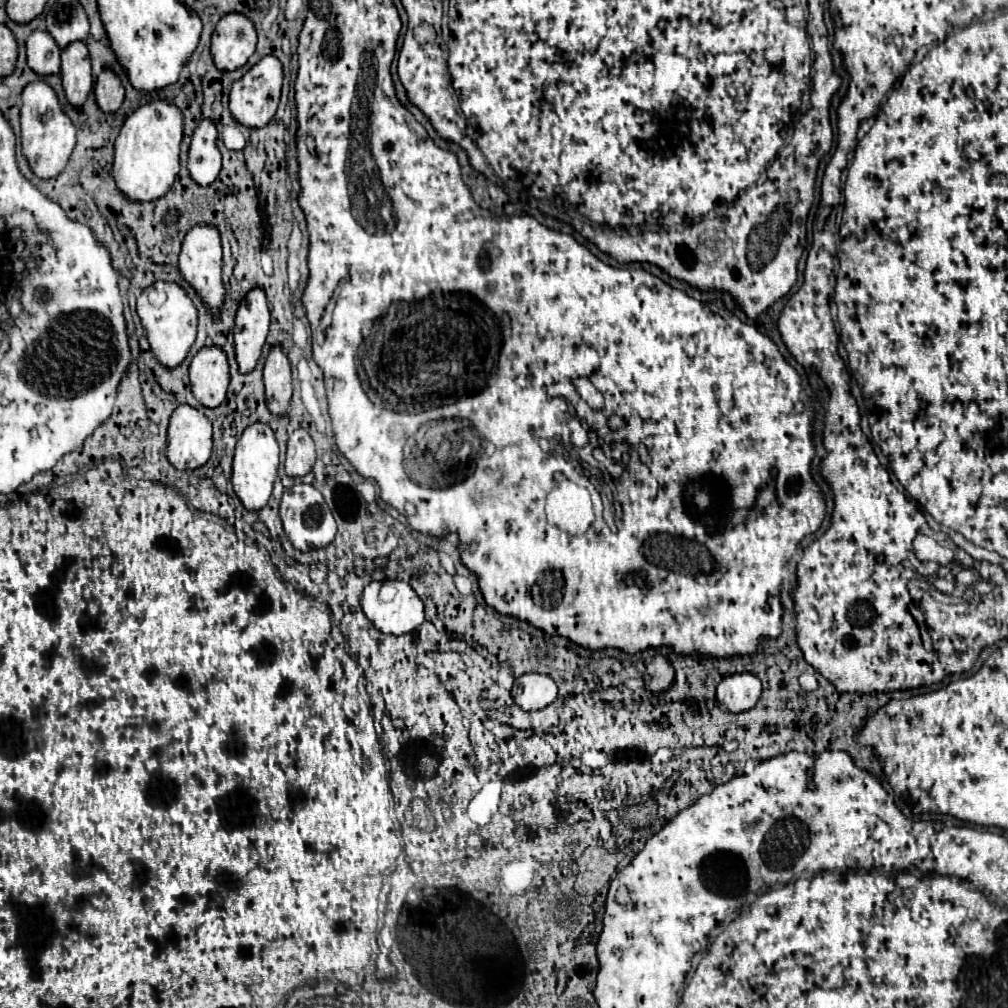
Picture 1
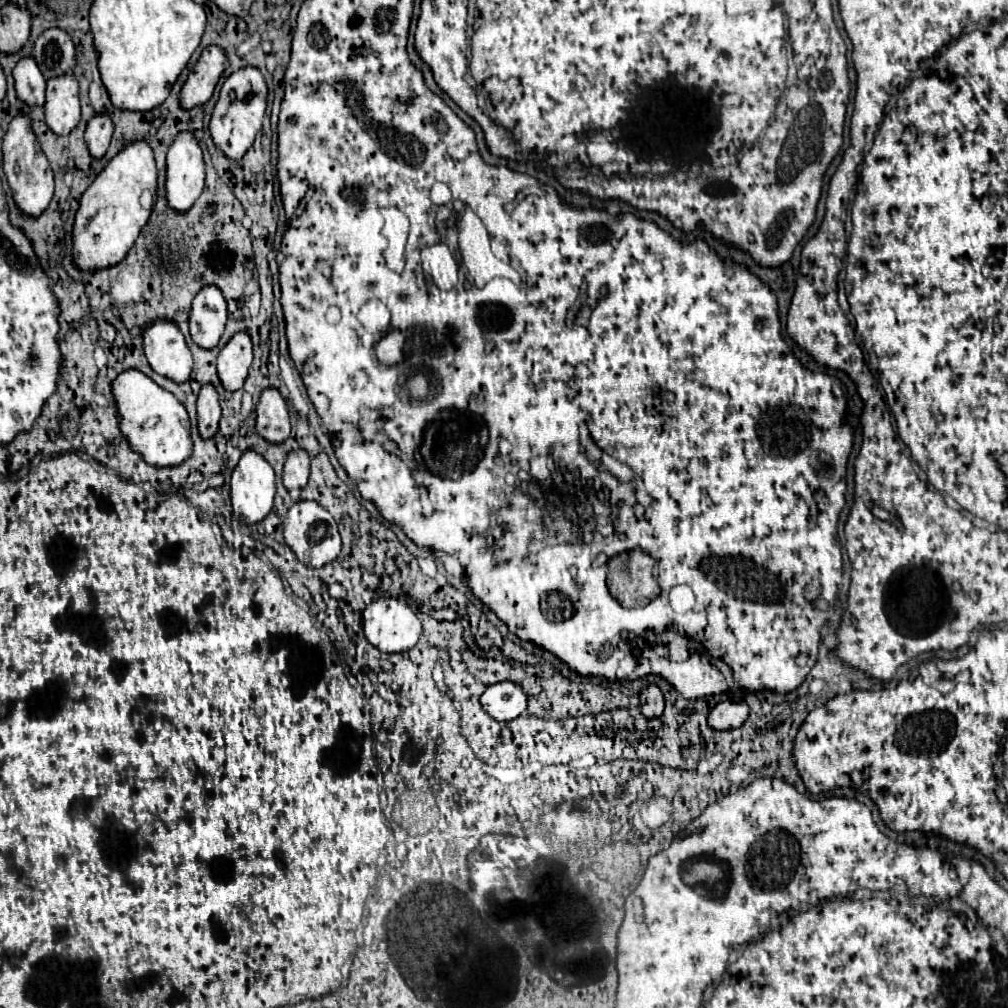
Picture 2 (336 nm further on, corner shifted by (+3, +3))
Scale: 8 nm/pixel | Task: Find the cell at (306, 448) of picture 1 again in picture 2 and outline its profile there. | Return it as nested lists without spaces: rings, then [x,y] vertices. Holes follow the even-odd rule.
[[[293,450],[283,468],[283,484],[287,490],[301,490],[309,480],[309,456],[305,450]]]

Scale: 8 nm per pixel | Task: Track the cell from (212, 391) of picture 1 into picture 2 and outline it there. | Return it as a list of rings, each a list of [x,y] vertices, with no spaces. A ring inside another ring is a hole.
[[[211,384],[203,386],[197,398],[197,420],[199,420],[199,434],[203,440],[209,440],[219,430],[219,418],[221,418],[221,406],[219,396]]]

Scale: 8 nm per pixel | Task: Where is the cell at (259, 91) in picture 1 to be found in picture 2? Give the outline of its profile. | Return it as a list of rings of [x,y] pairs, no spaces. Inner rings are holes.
[[[249,66],[233,72],[221,86],[219,100],[215,104],[209,130],[215,146],[231,160],[241,160],[243,154],[253,146],[255,134],[261,128],[261,120],[265,114],[265,104],[267,104],[267,84],[263,74]]]

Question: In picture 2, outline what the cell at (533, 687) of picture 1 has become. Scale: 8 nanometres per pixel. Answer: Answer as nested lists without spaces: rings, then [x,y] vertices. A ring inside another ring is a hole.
[[[497,682],[481,694],[481,706],[497,722],[511,722],[527,712],[527,696],[513,682]]]

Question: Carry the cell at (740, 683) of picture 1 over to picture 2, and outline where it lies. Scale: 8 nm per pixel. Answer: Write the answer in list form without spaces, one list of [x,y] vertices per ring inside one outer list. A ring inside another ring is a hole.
[[[731,698],[725,702],[719,702],[707,718],[707,724],[715,730],[733,730],[739,728],[749,714],[749,706],[741,698]]]

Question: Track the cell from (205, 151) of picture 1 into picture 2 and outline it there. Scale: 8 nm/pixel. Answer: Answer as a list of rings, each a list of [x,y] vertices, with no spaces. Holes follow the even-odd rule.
[[[181,132],[167,152],[167,204],[175,212],[187,212],[205,184],[203,152],[191,132]]]

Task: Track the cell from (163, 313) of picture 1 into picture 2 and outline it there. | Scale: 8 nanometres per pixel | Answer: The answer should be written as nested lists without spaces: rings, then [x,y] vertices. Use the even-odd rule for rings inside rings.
[[[157,320],[153,326],[145,330],[143,340],[145,340],[145,356],[149,360],[149,366],[157,374],[177,384],[189,380],[193,358],[185,344],[183,334],[173,322]]]

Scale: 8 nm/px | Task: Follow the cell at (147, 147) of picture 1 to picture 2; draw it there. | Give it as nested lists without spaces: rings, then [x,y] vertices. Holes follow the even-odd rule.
[[[133,142],[125,146],[81,194],[73,224],[73,264],[77,268],[85,272],[103,270],[119,264],[127,256],[151,214],[149,210],[141,208],[139,202],[145,190],[151,194],[157,190],[153,150],[147,142]]]

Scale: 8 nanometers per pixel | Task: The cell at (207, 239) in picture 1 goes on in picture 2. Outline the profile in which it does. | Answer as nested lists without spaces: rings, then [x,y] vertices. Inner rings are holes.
[[[205,286],[193,300],[189,314],[189,332],[199,348],[211,350],[219,344],[227,322],[227,304],[219,288]]]

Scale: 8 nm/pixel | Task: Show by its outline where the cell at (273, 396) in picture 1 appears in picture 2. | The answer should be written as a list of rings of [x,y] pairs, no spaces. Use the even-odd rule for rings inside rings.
[[[267,388],[261,394],[261,400],[257,404],[257,426],[255,430],[269,442],[269,444],[281,444],[291,434],[291,422],[289,422],[289,410],[287,402],[275,388]]]

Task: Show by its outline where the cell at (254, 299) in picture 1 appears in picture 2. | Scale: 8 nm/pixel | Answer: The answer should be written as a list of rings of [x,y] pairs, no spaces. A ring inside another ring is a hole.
[[[237,332],[219,352],[217,358],[217,372],[225,390],[235,392],[243,388],[251,360],[253,360],[251,338],[245,332]]]

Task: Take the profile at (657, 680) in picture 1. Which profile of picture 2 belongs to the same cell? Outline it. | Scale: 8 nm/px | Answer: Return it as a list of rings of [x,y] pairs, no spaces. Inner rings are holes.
[[[655,684],[647,686],[645,690],[641,690],[639,702],[641,702],[639,706],[641,706],[643,716],[647,716],[647,718],[655,718],[655,716],[661,716],[661,714],[663,714],[665,700],[663,700],[661,690],[659,690]]]

